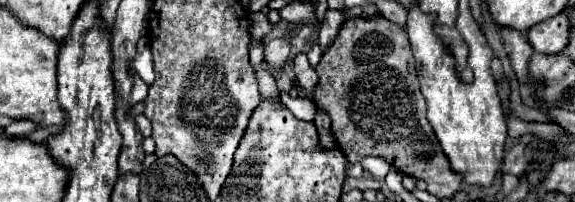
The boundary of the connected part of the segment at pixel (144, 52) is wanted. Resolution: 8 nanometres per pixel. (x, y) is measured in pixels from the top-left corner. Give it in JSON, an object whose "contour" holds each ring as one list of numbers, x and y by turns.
{"contour":[[138,41,138,55,132,63,132,67,136,69,136,73,140,75,140,79,146,85,154,83,154,71,152,71,152,57,150,57,150,47,148,41]]}

